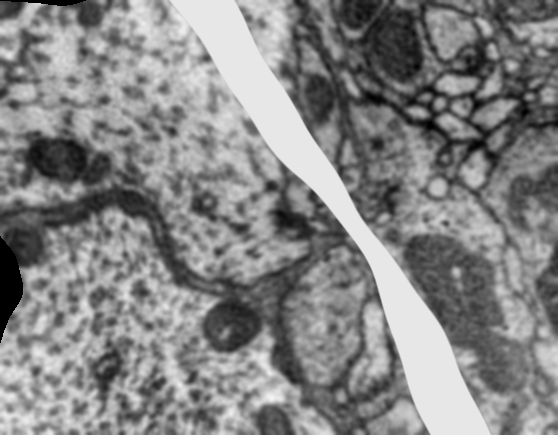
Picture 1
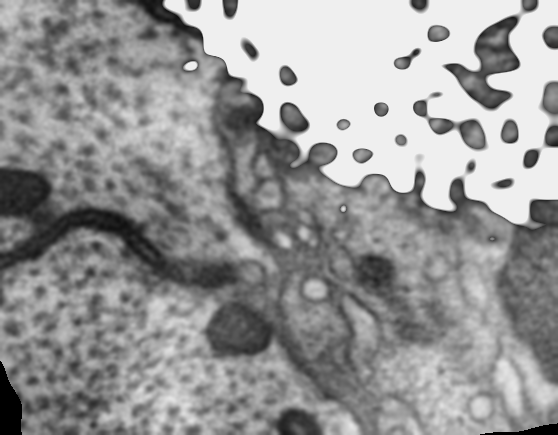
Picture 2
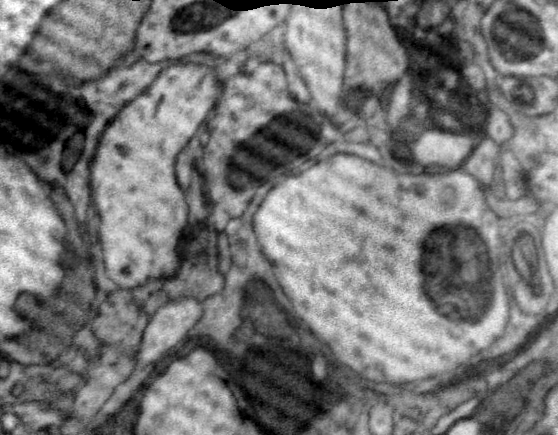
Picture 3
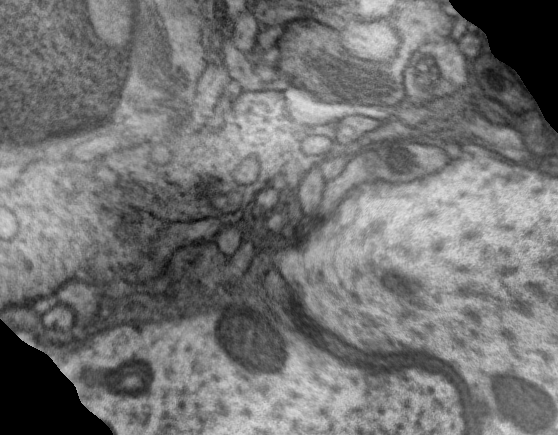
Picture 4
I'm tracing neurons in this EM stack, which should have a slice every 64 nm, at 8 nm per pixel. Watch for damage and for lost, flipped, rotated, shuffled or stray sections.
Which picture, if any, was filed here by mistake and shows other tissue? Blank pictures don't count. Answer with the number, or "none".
3

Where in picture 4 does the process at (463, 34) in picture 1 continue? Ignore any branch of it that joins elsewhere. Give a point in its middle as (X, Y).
(371, 40)

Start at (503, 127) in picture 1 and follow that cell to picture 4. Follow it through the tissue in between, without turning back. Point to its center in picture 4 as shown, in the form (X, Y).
(208, 85)

